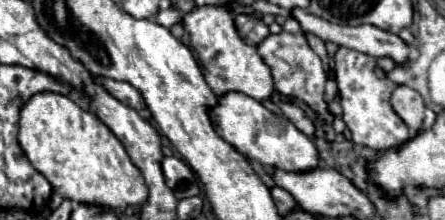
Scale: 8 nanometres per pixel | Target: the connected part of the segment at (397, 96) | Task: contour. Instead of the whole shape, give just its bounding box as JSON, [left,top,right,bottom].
[391,86,425,132]

